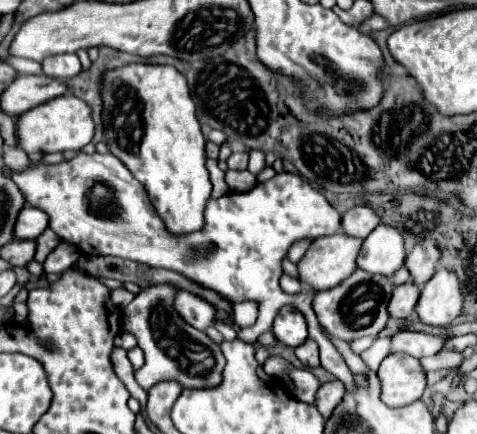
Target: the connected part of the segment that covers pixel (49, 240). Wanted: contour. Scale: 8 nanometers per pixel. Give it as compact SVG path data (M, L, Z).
M46 228L46 230L38 236L36 242L38 242L38 250L36 250L34 260L40 262L40 264L44 264L44 260L48 258L48 254L60 244L60 238L56 236L56 232L52 232L50 228Z

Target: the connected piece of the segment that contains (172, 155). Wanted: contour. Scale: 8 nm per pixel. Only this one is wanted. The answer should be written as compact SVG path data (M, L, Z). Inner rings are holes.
M128 64L120 70L106 72L102 76L102 100L104 100L104 136L112 154L116 154L124 166L134 174L134 178L144 184L152 206L158 216L164 220L164 226L170 234L190 234L198 232L204 226L204 206L210 198L212 184L208 170L204 166L204 136L200 122L196 120L196 108L192 104L188 84L180 72L172 66L144 66Z

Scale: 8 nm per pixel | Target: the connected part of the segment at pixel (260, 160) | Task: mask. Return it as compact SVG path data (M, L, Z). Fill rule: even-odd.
M252 150L252 152L250 152L250 164L248 164L248 170L256 176L256 174L262 172L264 168L266 168L264 152L262 152L262 150Z

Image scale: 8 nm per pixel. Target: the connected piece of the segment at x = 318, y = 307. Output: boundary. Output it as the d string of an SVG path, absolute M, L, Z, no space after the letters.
M358 268L352 276L340 282L336 288L316 292L312 300L312 308L318 316L318 322L332 336L352 342L362 336L376 336L386 326L386 322L390 320L388 302L392 298L392 290L394 290L392 278L382 276L382 274L370 274Z

